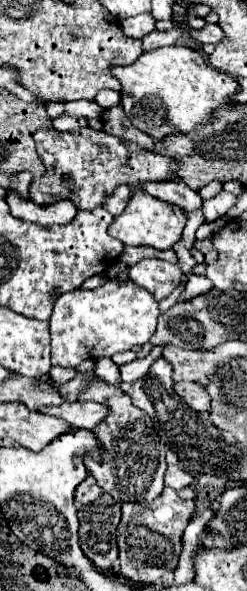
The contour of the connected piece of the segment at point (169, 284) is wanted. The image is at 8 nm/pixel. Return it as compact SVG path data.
M156 258L136 262L128 268L128 276L142 288L148 288L156 296L156 300L166 298L182 280L178 264L170 264Z

